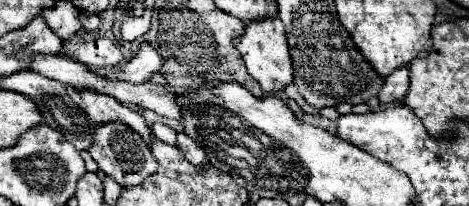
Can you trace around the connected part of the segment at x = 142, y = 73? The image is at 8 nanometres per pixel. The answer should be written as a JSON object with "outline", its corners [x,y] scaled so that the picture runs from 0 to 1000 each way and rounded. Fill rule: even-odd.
{"outline":[[[301,214],[296,252],[262,320],[198,330],[194,350],[207,369],[220,369],[228,388],[262,388],[262,398],[279,398],[279,408],[301,408],[301,398],[313,398],[322,379],[322,359],[339,350],[343,320],[348,320],[348,291],[339,282],[339,262],[318,214]]]}

